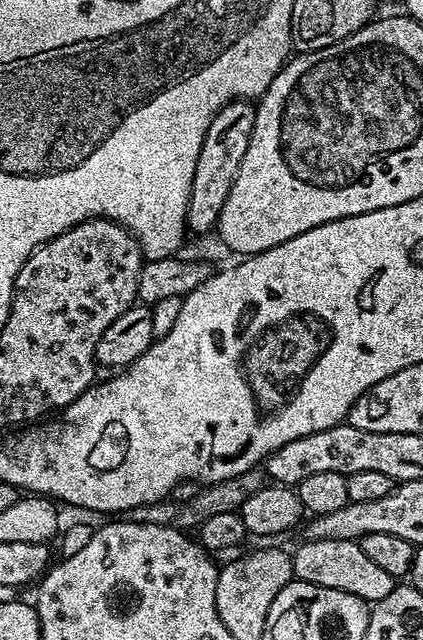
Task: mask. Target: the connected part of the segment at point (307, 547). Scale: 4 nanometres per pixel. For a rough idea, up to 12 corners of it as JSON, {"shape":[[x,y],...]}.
{"shape":[[307,538],[293,548],[294,579],[388,597],[384,573],[352,539]]}

